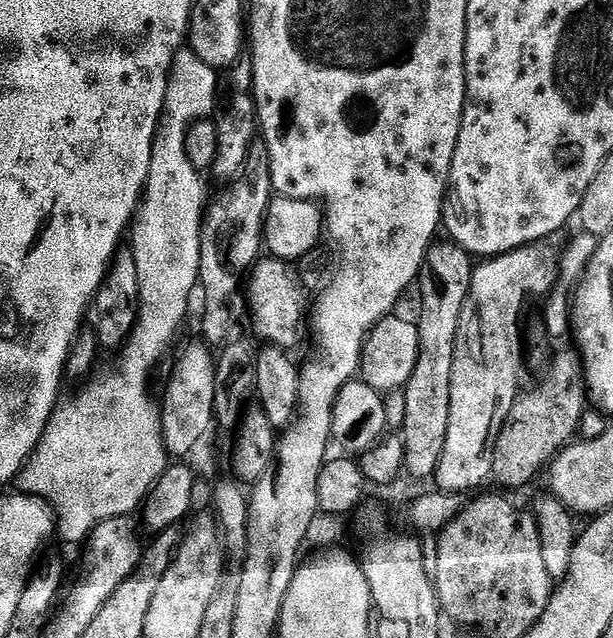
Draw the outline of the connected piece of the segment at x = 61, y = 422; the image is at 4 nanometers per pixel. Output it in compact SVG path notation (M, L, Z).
M188 50L183 54L177 55L172 64L171 74L168 77L166 90L166 98L164 99L164 113L160 116L160 127L156 129L156 137L152 143L152 153L150 154L150 174L148 181L144 187L144 194L140 198L140 207L136 210L136 215L130 225L130 247L133 250L134 262L137 263L138 274L138 290L140 291L140 309L137 314L136 326L132 331L131 336L124 344L120 356L120 373L116 376L116 392L86 392L77 404L76 409L68 410L64 406L57 407L53 412L46 430L42 434L42 438L38 442L36 449L32 451L32 456L25 464L18 477L19 491L26 496L36 496L40 500L45 500L48 507L52 509L55 516L55 531L58 536L61 536L68 544L83 545L91 536L93 528L101 524L103 520L110 520L113 516L132 516L133 513L143 505L148 499L149 492L155 488L158 481L164 477L164 473L170 467L170 457L167 450L164 448L163 438L160 432L160 412L157 407L152 406L152 400L148 397L148 379L152 376L152 371L156 368L156 363L164 356L164 351L168 348L168 343L176 336L176 331L180 328L180 323L188 316L188 299L192 296L192 291L195 293L198 288L200 278L200 230L204 223L204 214L206 211L206 199L204 200L204 184L201 173L197 172L190 162L190 158L186 154L186 136L191 125L203 121L205 118L211 117L217 105L218 97L216 95L217 86L219 84L219 73L217 69L206 66L198 57Z

